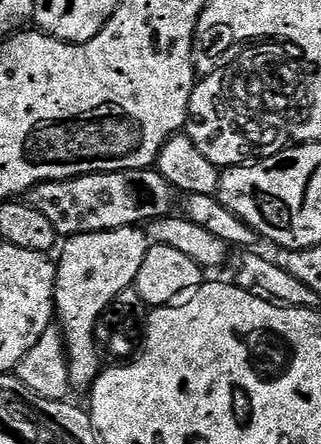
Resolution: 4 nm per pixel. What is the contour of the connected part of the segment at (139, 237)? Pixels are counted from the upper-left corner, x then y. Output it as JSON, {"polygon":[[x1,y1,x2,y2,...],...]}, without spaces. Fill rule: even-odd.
{"polygon":[[135,226,73,235,65,243,68,244,64,248,59,248,60,259,56,263,55,318,64,333,72,386,88,389,102,370,101,348,96,341,100,315,118,293,135,284,138,269,142,269,142,261,146,261,150,240,147,230]]}

